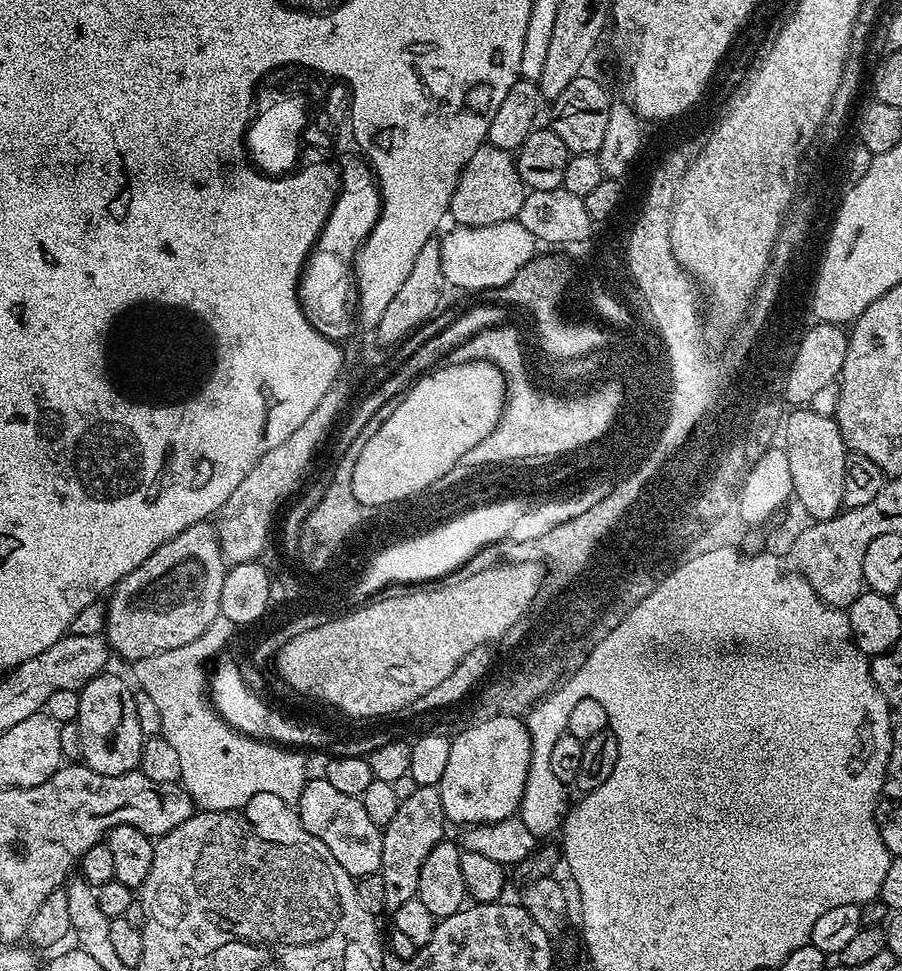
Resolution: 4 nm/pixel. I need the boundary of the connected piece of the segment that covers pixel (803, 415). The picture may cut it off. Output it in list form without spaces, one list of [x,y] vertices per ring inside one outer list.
[[[800,406],[788,416],[788,421],[782,424],[782,447],[788,465],[790,466],[790,482],[792,483],[792,496],[800,503],[800,508],[809,517],[809,521],[829,520],[839,516],[844,508],[844,483],[846,482],[846,458],[849,449],[844,445],[842,434],[838,430],[835,419],[831,415],[823,416],[820,412],[811,412],[808,406]]]

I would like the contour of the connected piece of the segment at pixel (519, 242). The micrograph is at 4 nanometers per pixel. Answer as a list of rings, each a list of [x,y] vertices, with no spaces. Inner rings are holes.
[[[519,219],[494,222],[490,226],[452,226],[440,240],[442,274],[449,285],[480,292],[483,288],[497,290],[514,278],[518,270],[532,260],[538,252],[538,242],[520,224]]]

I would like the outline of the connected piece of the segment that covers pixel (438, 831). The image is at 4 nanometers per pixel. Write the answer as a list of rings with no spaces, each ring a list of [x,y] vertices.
[[[419,785],[410,797],[400,801],[396,815],[383,829],[380,873],[384,880],[384,900],[387,911],[396,911],[403,903],[417,897],[422,865],[437,842],[444,838],[444,827],[446,827],[446,821],[439,787]]]

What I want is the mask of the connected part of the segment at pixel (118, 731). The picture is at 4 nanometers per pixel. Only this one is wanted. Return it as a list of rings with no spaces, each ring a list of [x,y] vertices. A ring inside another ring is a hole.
[[[108,675],[96,676],[79,690],[80,705],[74,722],[81,730],[80,755],[83,763],[98,770],[98,774],[121,776],[139,765],[146,737],[142,734],[142,726],[138,726],[133,685],[128,685],[120,676]]]

